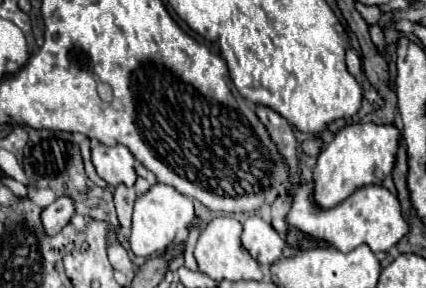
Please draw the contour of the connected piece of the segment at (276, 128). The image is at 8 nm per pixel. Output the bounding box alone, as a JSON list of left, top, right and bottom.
[255,105,299,183]

